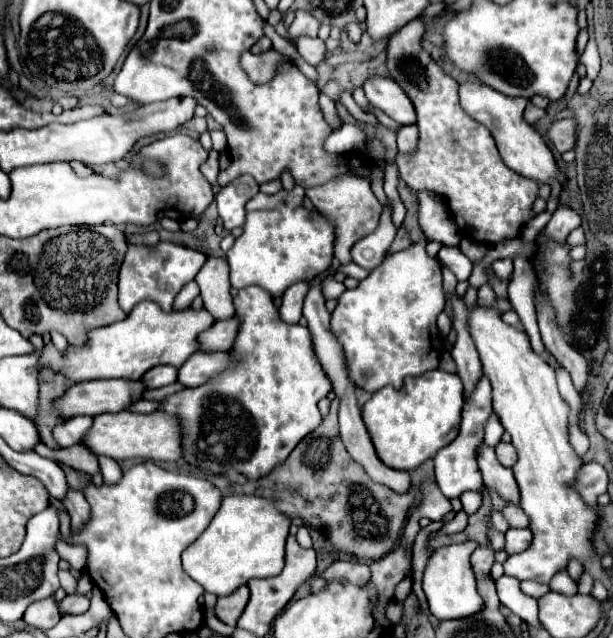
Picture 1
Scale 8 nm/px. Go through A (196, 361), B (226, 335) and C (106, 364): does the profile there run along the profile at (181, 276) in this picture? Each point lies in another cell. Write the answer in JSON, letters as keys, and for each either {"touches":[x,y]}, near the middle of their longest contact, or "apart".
{"A":"apart","B":"apart","C":{"touches":[151,301]}}

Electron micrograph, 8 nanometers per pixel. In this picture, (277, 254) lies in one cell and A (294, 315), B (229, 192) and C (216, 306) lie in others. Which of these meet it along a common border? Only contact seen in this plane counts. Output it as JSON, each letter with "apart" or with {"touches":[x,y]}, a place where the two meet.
{"A":{"touches":[294,283]},"B":{"touches":[244,218]},"C":{"touches":[228,271]}}

